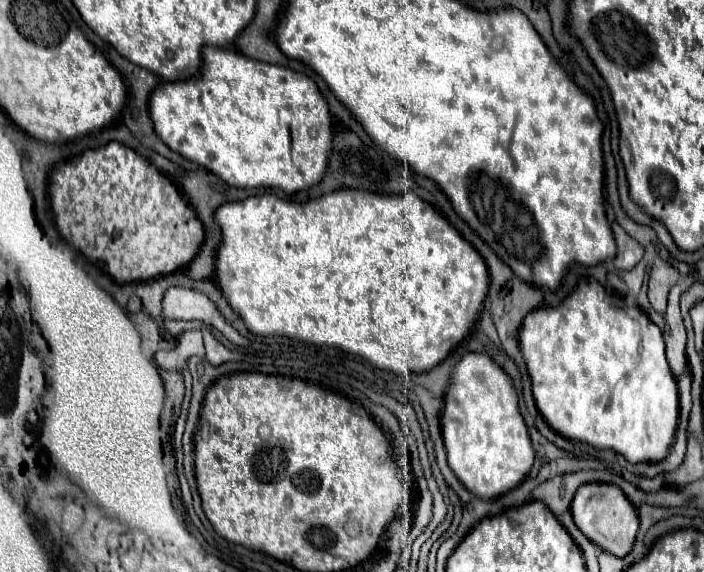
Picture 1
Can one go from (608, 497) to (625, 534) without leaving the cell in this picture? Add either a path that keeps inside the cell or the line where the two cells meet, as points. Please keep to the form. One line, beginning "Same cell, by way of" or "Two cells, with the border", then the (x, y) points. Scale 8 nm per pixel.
Same cell, by way of (612, 521)

